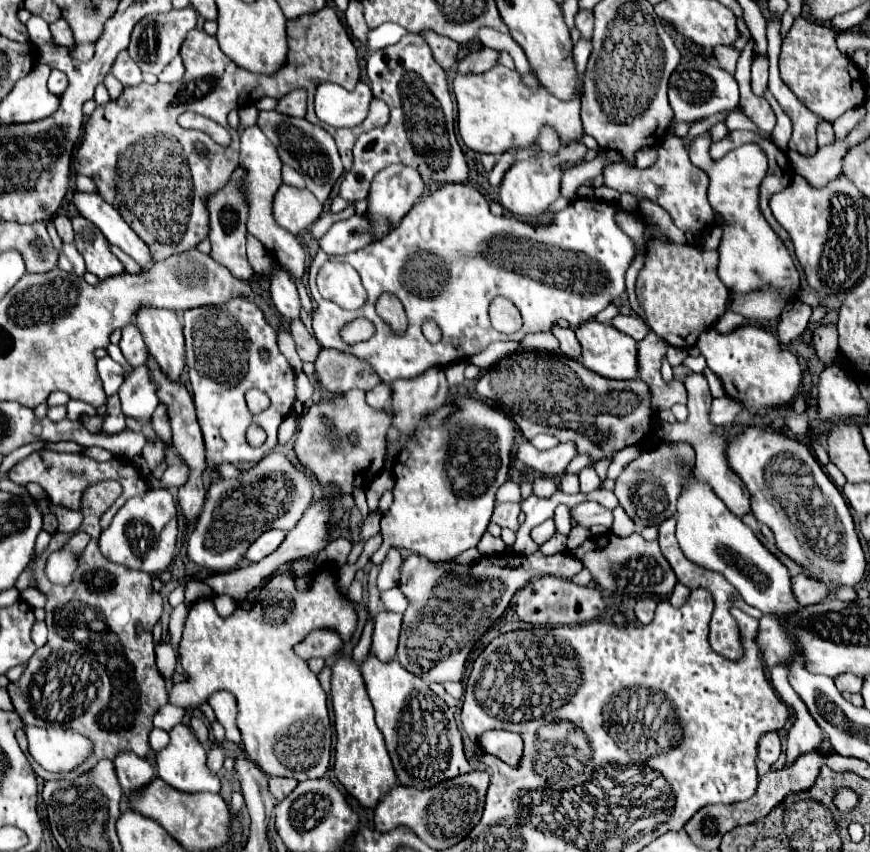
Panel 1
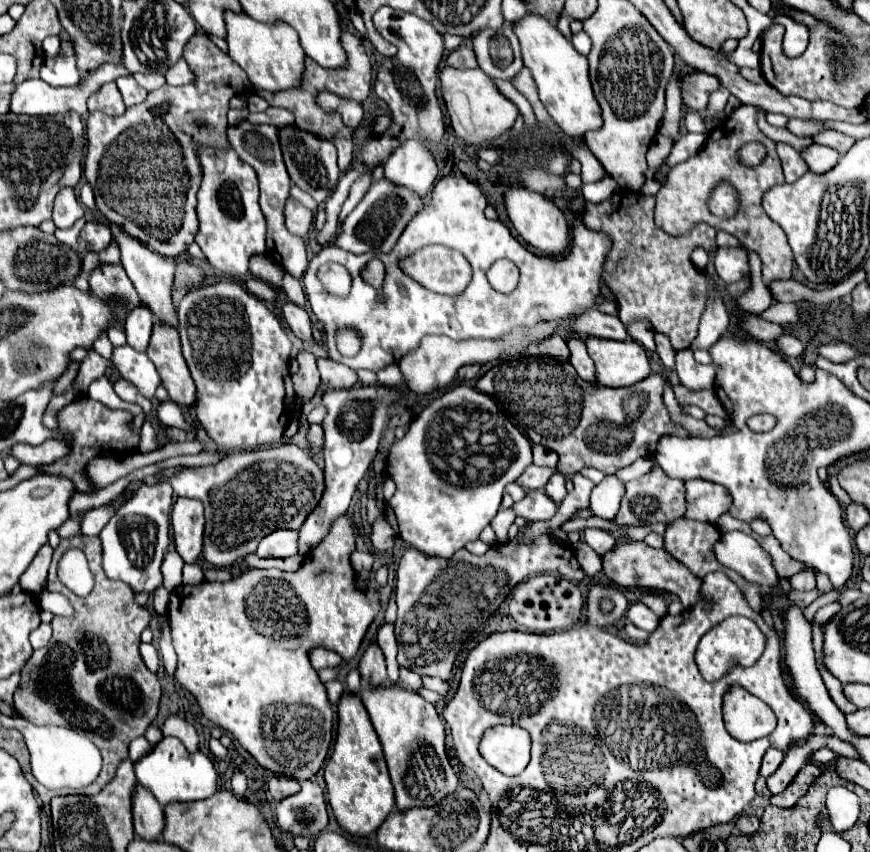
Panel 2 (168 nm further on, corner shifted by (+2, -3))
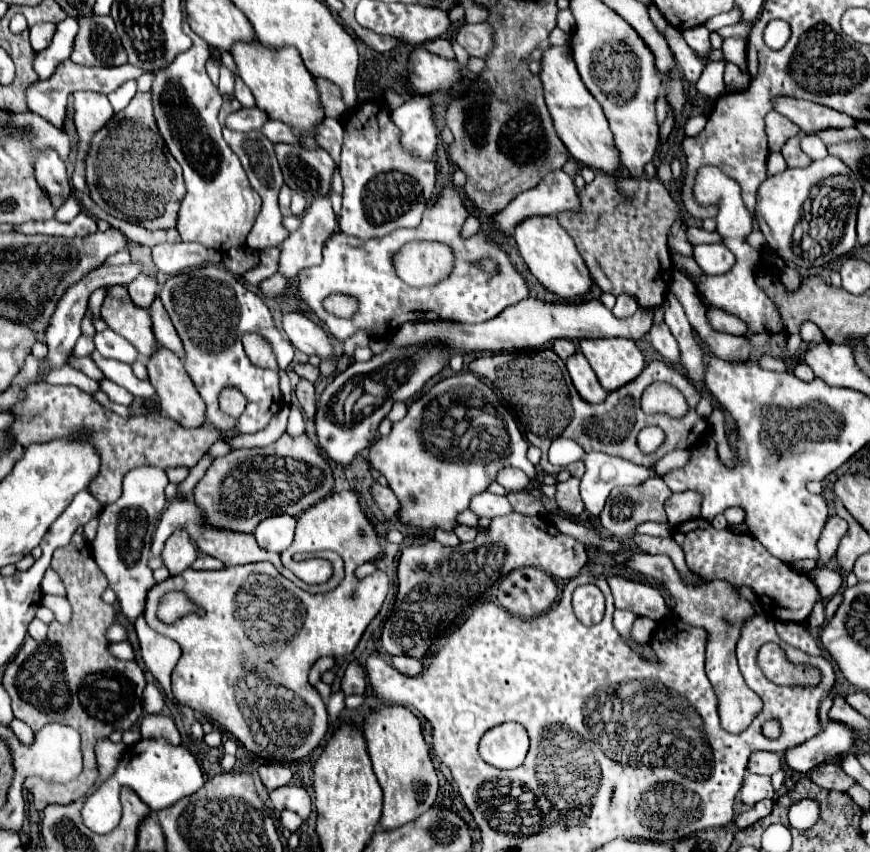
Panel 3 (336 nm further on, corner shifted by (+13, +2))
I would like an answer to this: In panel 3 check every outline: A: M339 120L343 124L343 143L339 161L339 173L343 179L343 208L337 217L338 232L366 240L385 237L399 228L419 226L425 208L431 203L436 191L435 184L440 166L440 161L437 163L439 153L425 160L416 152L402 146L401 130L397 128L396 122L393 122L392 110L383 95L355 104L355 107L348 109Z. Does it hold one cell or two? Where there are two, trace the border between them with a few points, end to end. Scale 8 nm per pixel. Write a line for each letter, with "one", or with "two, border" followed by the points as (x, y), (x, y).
A: one

